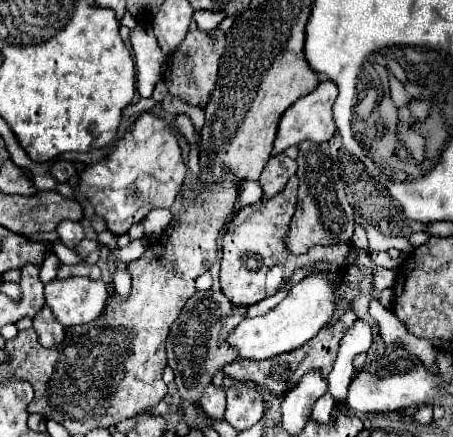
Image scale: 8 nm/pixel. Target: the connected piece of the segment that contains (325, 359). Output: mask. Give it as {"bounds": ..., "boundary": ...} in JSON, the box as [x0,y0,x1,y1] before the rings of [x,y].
{"bounds":[224,309,356,395],"boundary":[[[348,309],[334,325],[326,325],[322,327],[322,331],[310,339],[310,343],[306,343],[306,347],[298,347],[298,351],[290,351],[286,355],[278,355],[274,359],[264,359],[262,363],[254,363],[250,359],[240,359],[234,363],[228,363],[224,367],[224,373],[228,377],[232,377],[234,381],[242,381],[242,383],[256,383],[260,385],[264,391],[272,393],[272,395],[284,395],[286,391],[290,391],[292,387],[298,385],[298,381],[302,379],[302,375],[310,373],[310,371],[322,371],[324,377],[330,375],[336,353],[338,353],[338,343],[344,337],[346,329],[356,321],[356,315]]]}

